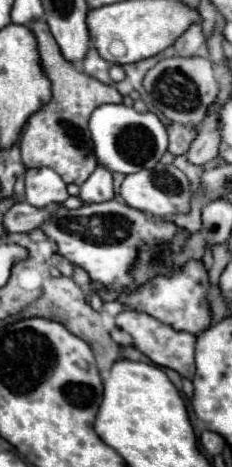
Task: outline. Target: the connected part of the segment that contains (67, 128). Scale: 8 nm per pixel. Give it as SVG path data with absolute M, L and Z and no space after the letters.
M33 20L31 30L37 38L37 50L41 56L41 64L45 68L45 74L51 82L51 100L29 116L25 134L21 138L21 158L25 168L41 168L49 166L53 168L67 184L83 184L89 174L97 168L97 160L93 156L93 144L89 136L89 116L91 112L101 104L121 104L123 96L103 82L97 82L95 78L83 74L75 64L67 62L61 56L61 50L49 32L49 26L45 20Z

